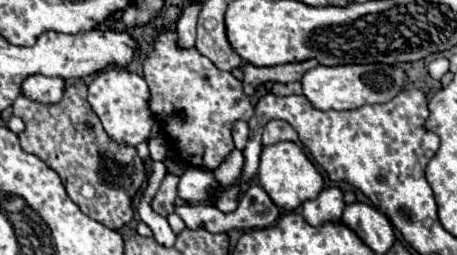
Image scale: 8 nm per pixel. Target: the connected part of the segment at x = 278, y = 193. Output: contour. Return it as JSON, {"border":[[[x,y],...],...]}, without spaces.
{"border":[[[277,142],[263,148],[259,164],[259,184],[265,188],[275,206],[285,212],[293,212],[303,202],[313,200],[325,186],[323,176],[317,172],[317,168],[295,142]]]}

